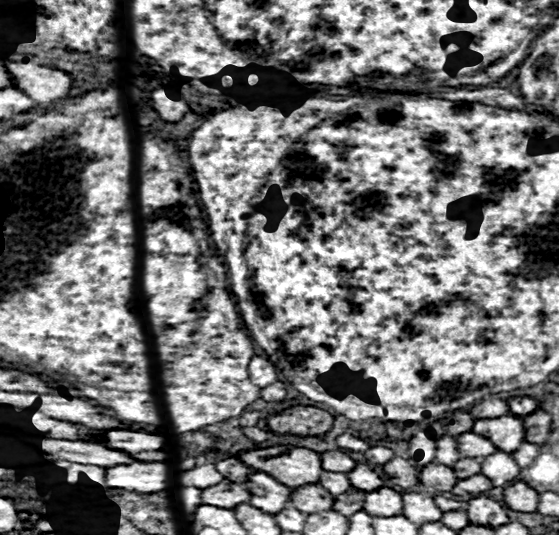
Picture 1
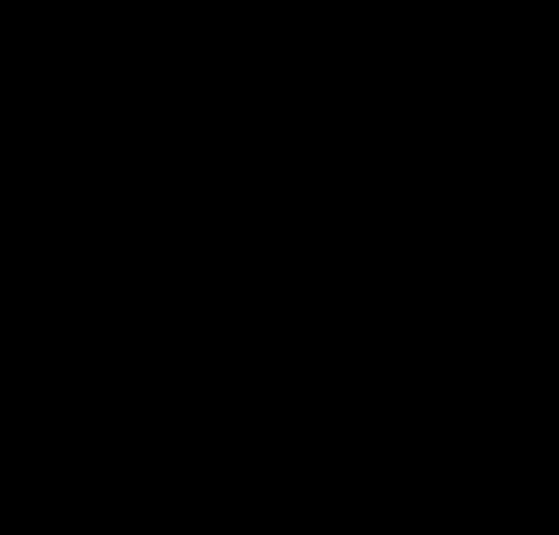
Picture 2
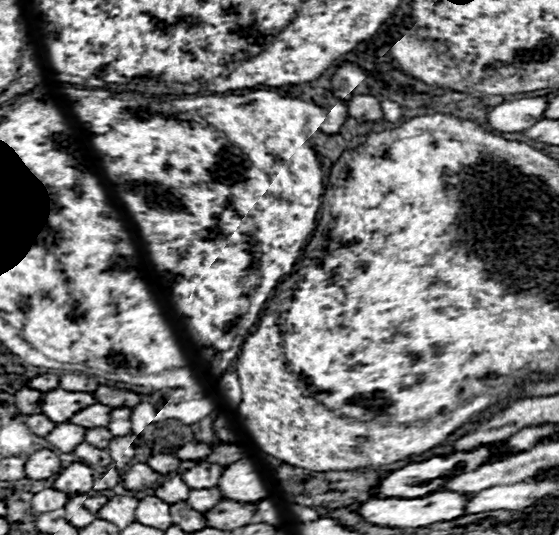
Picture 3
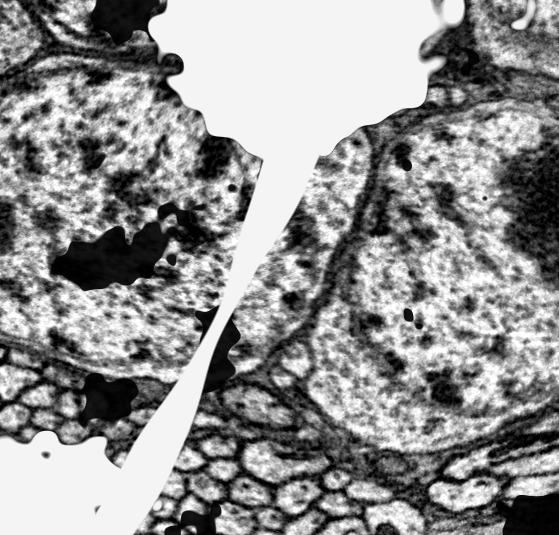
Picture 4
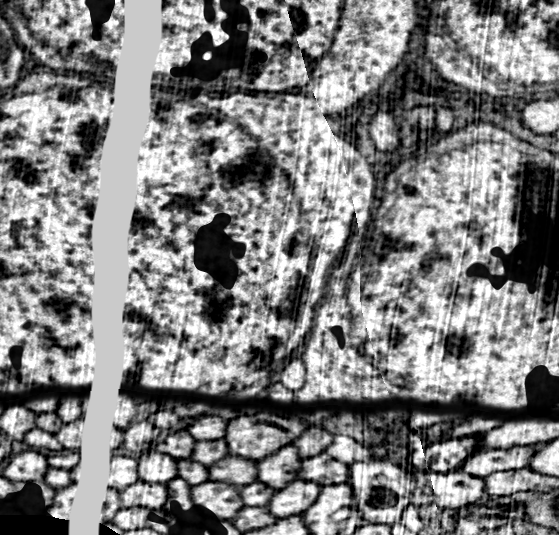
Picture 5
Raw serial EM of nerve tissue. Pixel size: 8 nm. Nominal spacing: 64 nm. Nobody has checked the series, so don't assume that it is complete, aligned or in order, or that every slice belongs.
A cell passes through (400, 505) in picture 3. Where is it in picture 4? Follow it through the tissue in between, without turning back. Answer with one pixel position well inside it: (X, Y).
(474, 493)

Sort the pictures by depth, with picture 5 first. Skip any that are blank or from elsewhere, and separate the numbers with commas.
5, 1, 3, 4

